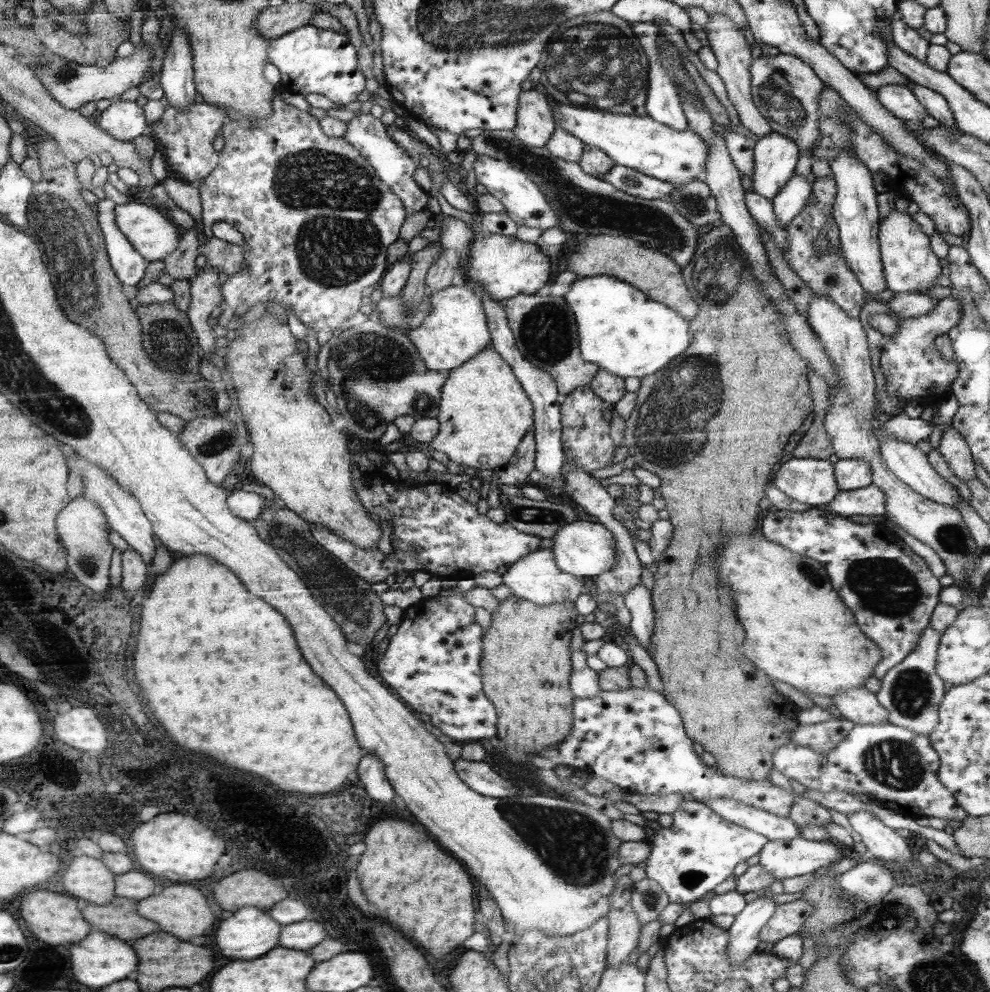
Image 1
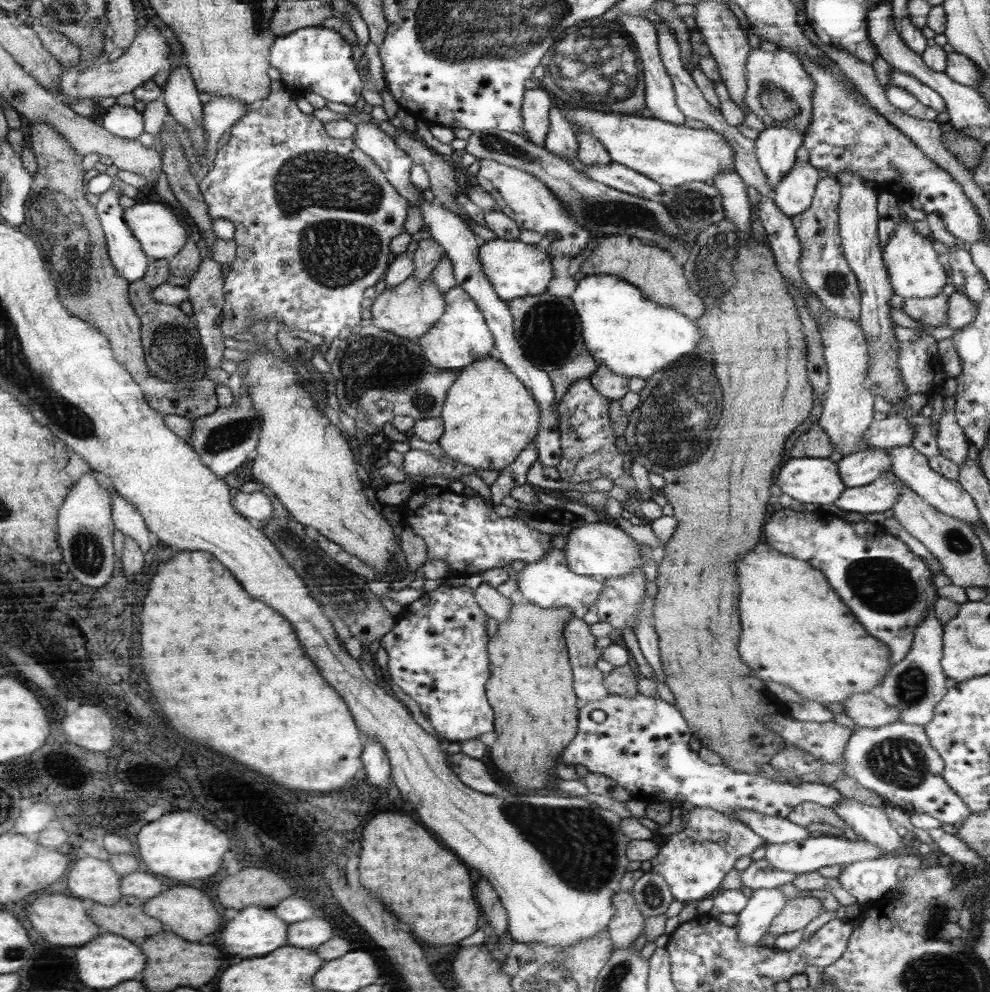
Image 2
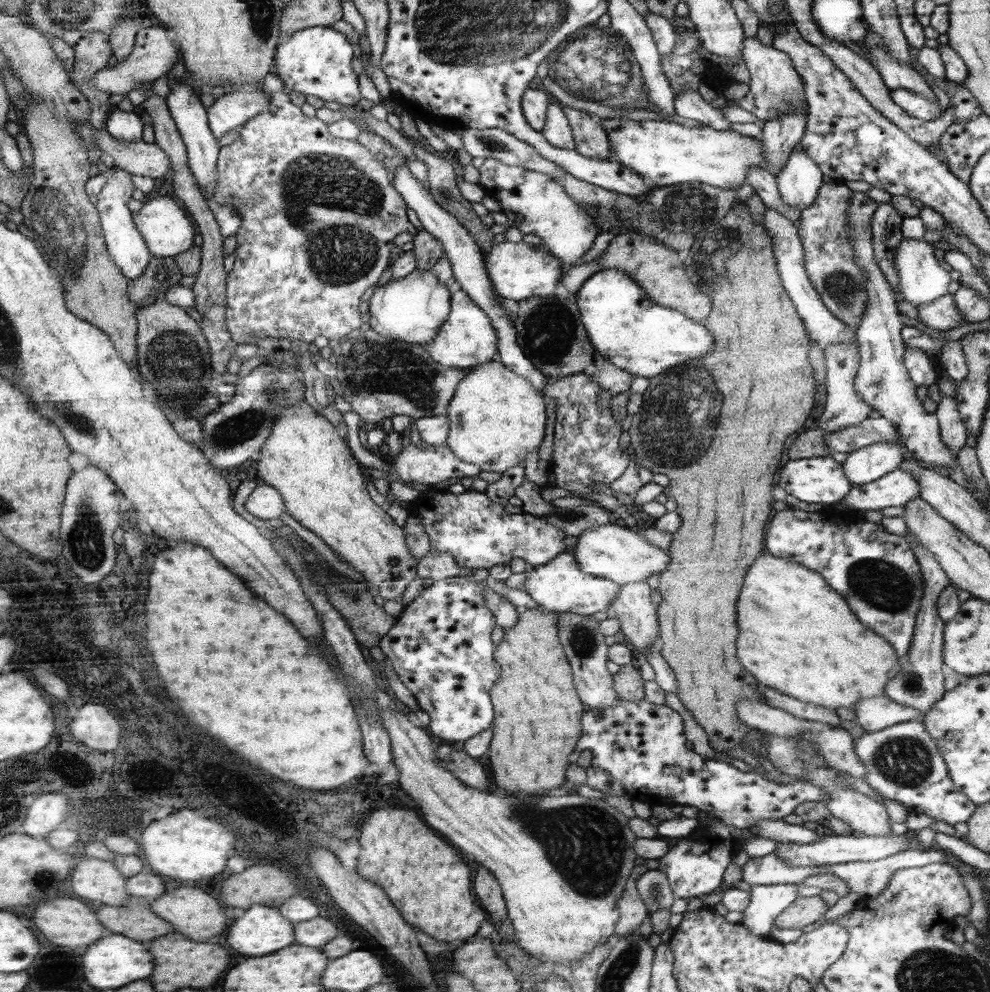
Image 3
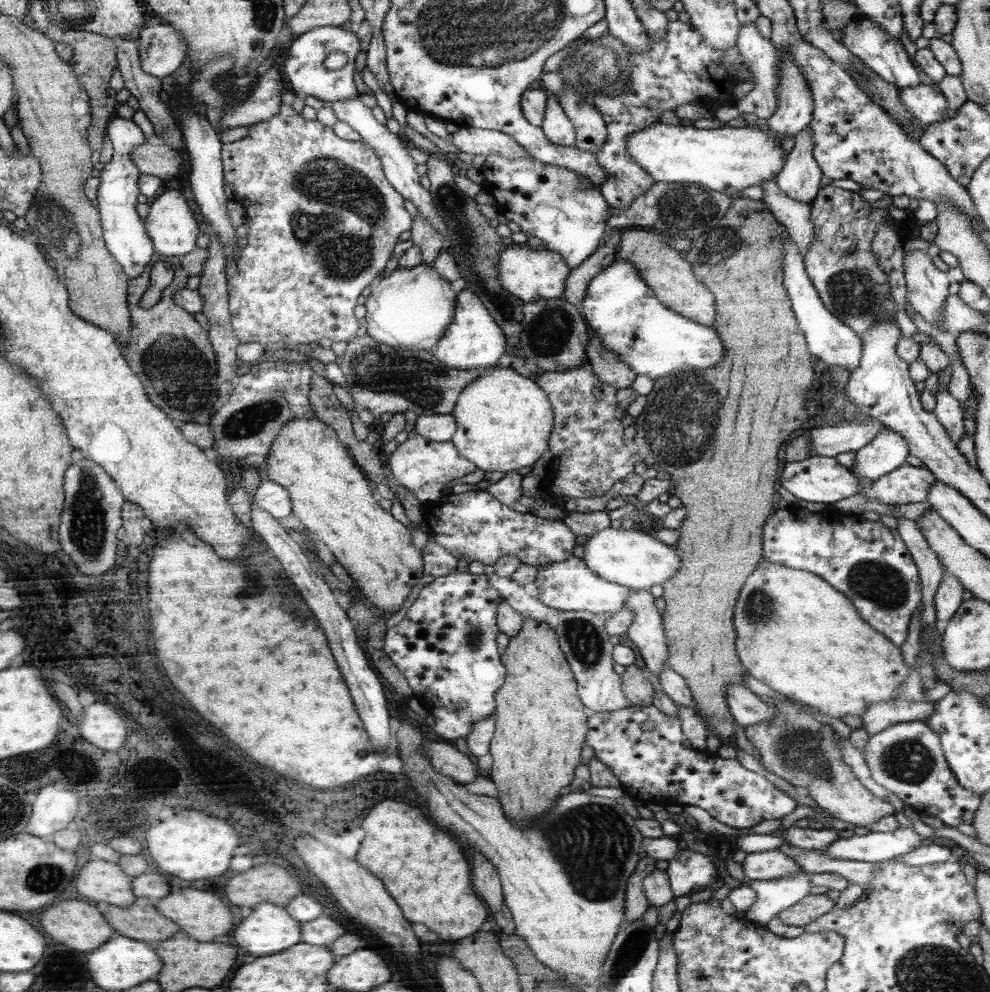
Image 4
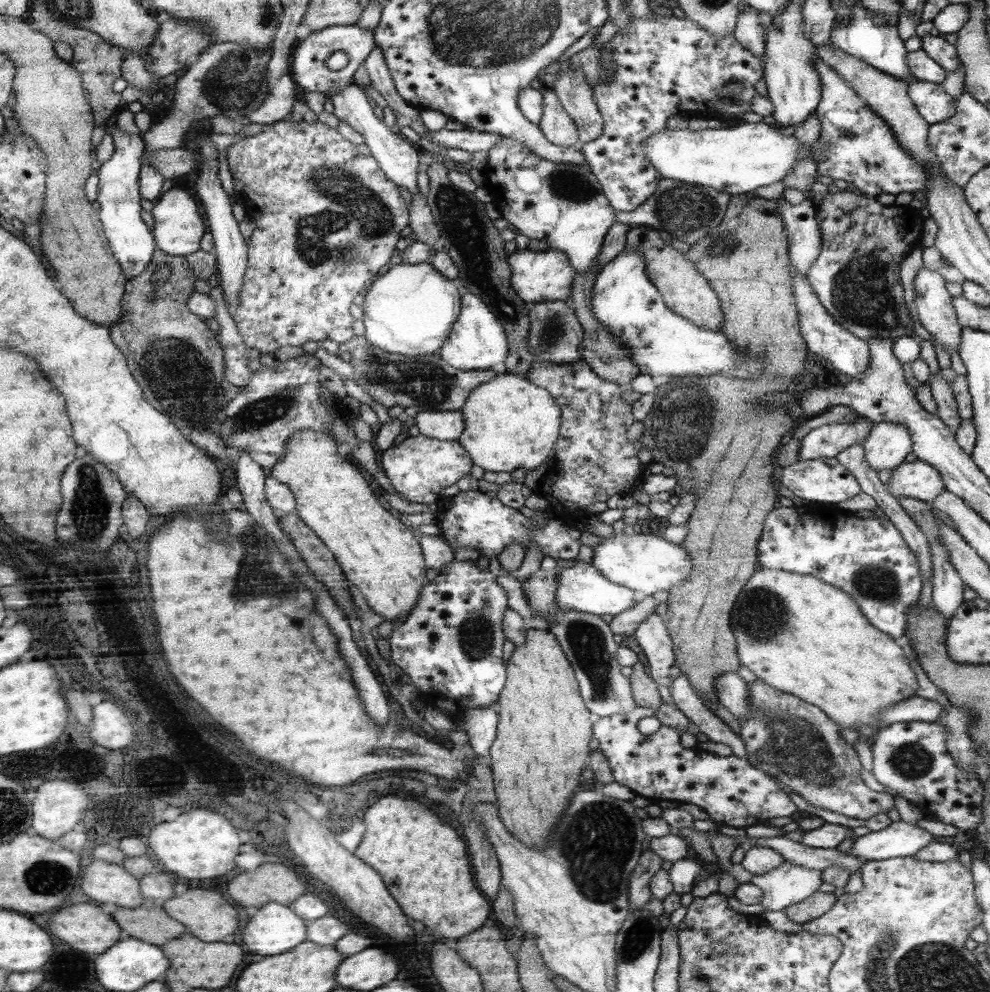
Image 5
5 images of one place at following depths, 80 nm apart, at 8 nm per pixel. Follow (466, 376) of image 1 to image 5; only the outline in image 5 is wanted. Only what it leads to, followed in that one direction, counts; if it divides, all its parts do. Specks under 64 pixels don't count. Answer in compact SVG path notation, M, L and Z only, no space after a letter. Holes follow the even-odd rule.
M499 369L496 378L471 391L460 412L464 415L465 427L462 436L457 440L458 444L472 457L472 464L492 472L527 472L538 468L552 455L562 420L561 406L556 404L547 389L534 385L526 377L502 372L502 369Z

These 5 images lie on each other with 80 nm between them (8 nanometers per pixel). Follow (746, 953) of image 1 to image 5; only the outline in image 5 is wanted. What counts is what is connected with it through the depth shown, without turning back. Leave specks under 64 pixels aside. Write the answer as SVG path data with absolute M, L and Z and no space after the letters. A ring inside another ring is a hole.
M786 860L764 874L753 875L751 882L762 889L760 904L767 908L766 911L782 911L814 895L823 880L821 870L809 869Z

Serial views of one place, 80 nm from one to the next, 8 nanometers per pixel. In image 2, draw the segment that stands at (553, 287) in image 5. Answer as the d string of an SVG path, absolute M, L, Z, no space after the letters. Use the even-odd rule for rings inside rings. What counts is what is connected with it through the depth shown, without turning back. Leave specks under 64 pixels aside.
M496 237L485 243L480 247L479 257L482 263L482 268L491 280L494 290L501 300L512 301L525 296L538 296L546 293L548 284L552 280L552 260L550 256L546 256L546 252L540 250L540 245L524 244L520 239L504 240L503 238Z

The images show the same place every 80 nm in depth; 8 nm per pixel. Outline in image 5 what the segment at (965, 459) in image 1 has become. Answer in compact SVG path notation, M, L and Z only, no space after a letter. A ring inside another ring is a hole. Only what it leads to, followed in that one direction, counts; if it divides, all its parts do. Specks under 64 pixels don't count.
M936 374L934 380L930 380L931 397L935 400L937 414L954 432L962 422L957 411L957 400L955 399L950 382L944 380L941 374Z

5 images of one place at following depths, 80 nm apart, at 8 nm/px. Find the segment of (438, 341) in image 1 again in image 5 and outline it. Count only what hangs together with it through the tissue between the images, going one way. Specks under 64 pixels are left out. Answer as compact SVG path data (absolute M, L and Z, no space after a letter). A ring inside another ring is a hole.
M464 290L460 300L460 315L452 324L452 331L439 349L438 354L455 370L486 371L501 369L509 352L508 338L506 338L502 324L494 316L494 312L476 294Z

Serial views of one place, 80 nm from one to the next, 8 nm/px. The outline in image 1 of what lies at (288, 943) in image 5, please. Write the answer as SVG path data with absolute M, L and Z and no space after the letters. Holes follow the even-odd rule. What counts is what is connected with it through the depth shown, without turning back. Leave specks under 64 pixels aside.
M244 907L239 910L240 912L236 912L232 918L224 920L216 930L216 948L224 956L234 958L234 960L260 959L260 956L280 946L278 940L281 938L280 934L282 934L280 930L283 930L284 926L278 920L270 918L268 912L258 910L258 908Z

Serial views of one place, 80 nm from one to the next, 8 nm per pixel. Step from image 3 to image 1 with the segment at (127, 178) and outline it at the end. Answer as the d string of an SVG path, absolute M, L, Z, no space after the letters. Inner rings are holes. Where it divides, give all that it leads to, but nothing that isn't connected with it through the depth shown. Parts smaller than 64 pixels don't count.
M100 196L97 207L110 264L113 265L118 278L122 280L125 287L131 290L145 278L149 261L138 252L138 248L119 227L115 215L117 204L111 199Z

